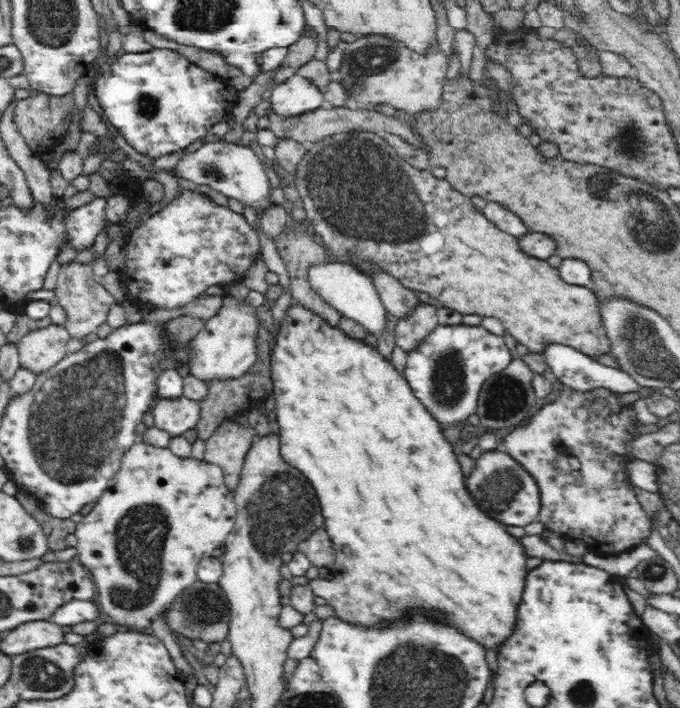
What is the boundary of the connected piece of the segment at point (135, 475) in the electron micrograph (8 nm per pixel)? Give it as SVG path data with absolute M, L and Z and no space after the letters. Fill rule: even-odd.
M141 440L134 443L134 446L131 446L124 453L124 458L120 465L120 470L116 472L116 477L108 482L108 486L106 486L102 496L95 502L89 514L83 516L83 519L75 526L77 554L81 564L88 569L92 580L96 582L96 588L98 588L97 605L101 612L106 612L108 616L112 616L122 626L150 628L158 614L162 613L185 588L197 581L198 562L203 558L214 556L216 548L222 548L226 537L232 532L236 514L236 503L234 503L233 493L225 485L224 472L220 469L220 466L193 457L180 458L169 447L158 448Z

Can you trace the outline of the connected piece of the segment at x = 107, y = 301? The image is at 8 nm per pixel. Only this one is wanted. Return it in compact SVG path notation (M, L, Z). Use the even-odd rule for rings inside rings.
M68 262L60 268L55 287L55 296L59 298L59 304L67 314L65 330L71 339L82 340L90 333L96 333L97 329L107 322L108 312L114 304L121 304L110 294L95 277L92 264L80 264L80 262Z

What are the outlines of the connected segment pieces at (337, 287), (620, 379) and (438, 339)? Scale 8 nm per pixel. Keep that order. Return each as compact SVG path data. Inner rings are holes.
M330 261L324 265L311 267L306 275L308 275L310 287L341 315L358 322L365 330L376 336L386 328L388 312L369 275L356 271L348 263L331 264Z
M560 343L548 345L546 352L542 353L542 356L554 373L554 376L562 384L572 387L572 390L588 391L594 390L594 388L607 388L608 390L620 392L620 394L640 390L641 384L636 382L627 372L602 365L598 363L596 358L592 358L571 346L564 346Z
M439 324L418 348L407 354L404 374L415 397L441 425L464 425L478 408L478 396L485 380L508 368L510 362L512 353L503 336L492 334L481 325Z

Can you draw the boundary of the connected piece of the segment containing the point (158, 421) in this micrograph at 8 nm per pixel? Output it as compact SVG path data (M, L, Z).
M184 396L175 399L161 397L153 406L154 424L174 437L195 428L200 416L200 404Z

